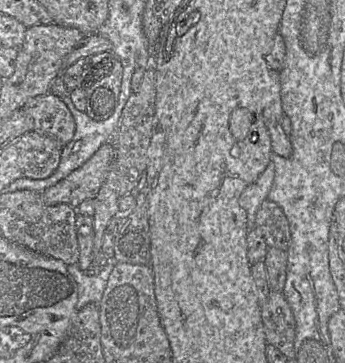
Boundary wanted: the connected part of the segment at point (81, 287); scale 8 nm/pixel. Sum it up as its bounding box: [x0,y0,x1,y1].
[67,257,114,309]

